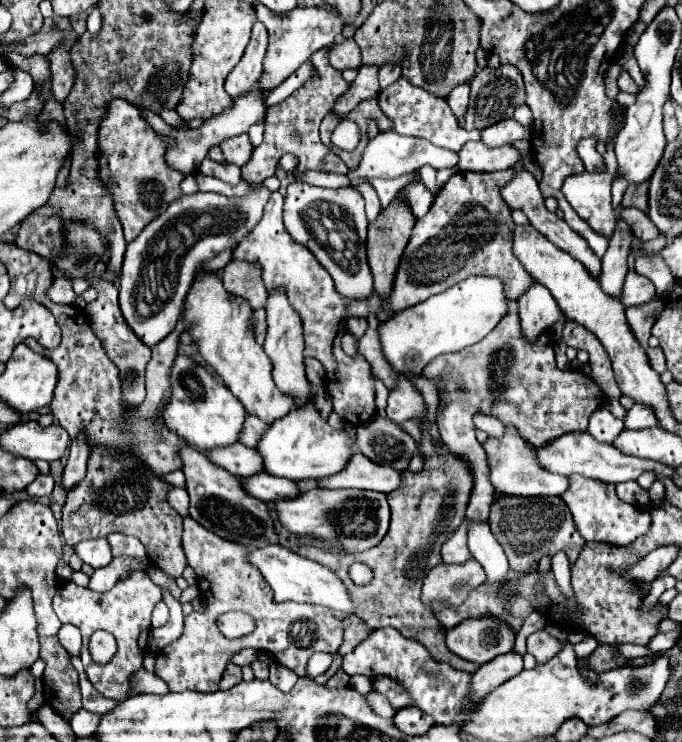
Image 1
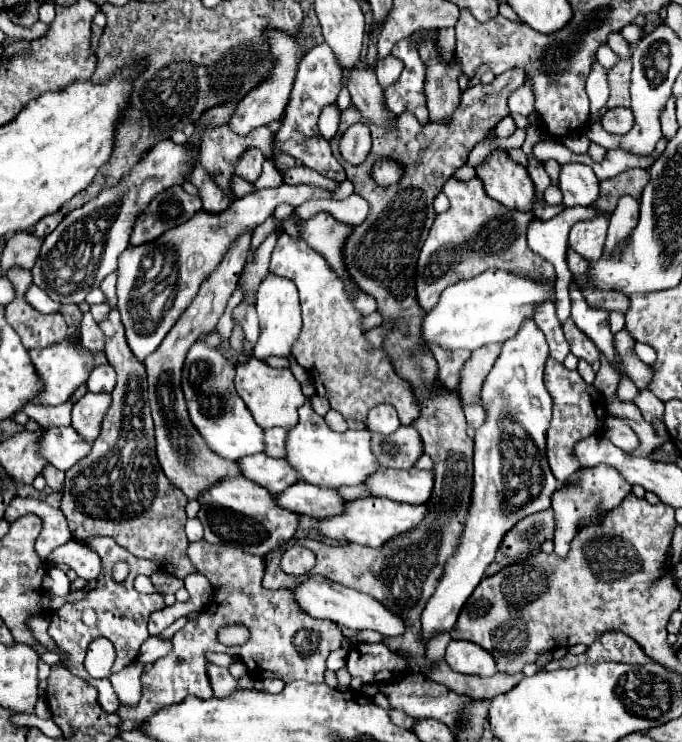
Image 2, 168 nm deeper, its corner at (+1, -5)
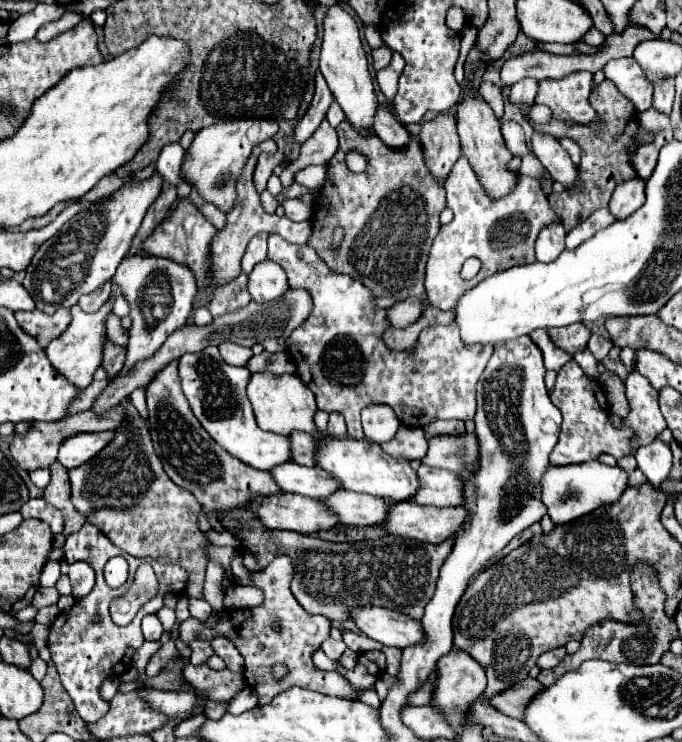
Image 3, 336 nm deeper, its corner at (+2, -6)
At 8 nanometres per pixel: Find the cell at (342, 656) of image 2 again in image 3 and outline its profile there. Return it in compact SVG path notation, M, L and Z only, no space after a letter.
M326 639L326 643L322 643L322 649L324 649L324 653L330 657L330 659L340 659L340 655L344 653L344 649L346 649L346 645L344 645L344 641L336 641L336 639Z

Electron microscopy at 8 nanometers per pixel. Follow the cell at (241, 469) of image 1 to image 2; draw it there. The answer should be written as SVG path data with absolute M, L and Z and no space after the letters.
M253 454L253 456L241 458L237 460L237 464L241 470L241 476L261 484L271 494L285 490L287 486L291 486L291 482L299 482L299 478L291 474L291 466L287 466L287 462L269 458L267 454Z

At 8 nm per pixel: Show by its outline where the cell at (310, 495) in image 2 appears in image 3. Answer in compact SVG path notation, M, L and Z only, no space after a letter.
M340 489L330 499L326 499L326 503L342 519L344 525L368 527L380 525L388 519L388 503L374 495Z

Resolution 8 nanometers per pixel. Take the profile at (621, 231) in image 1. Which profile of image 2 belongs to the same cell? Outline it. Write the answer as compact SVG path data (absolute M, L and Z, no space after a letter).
M623 196L617 208L611 212L605 250L613 252L617 246L621 246L637 226L637 220L639 220L639 202L631 196Z

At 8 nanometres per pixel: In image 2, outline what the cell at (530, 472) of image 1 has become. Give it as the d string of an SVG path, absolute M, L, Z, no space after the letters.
M527 318L519 332L503 344L501 356L485 378L481 398L487 418L475 432L475 484L471 494L471 510L455 556L445 566L443 580L427 602L421 622L423 640L435 632L451 630L455 620L483 580L485 568L493 562L503 534L511 530L527 514L541 512L551 506L551 496L557 490L557 480L545 458L545 432L551 420L551 396L543 384L543 366L549 348L543 332L533 318Z

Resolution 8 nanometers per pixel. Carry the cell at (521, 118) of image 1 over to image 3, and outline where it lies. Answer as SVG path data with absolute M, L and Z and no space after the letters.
M522 79L510 87L510 99L516 107L520 105L534 105L534 95L536 95L536 79Z

